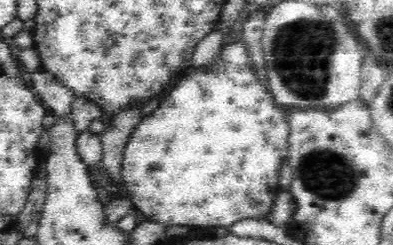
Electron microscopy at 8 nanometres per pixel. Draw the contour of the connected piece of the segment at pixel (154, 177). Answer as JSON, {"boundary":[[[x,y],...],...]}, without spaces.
{"boundary":[[[242,42],[223,47],[221,61],[213,65],[209,71],[198,71],[190,67],[189,71],[179,79],[171,95],[160,103],[159,107],[148,117],[145,118],[135,129],[133,135],[129,137],[125,156],[123,159],[123,182],[127,193],[131,195],[132,205],[136,210],[145,215],[149,222],[161,224],[166,227],[187,227],[189,229],[215,229],[218,227],[231,228],[237,221],[245,217],[266,218],[273,207],[275,197],[281,192],[278,183],[278,170],[283,159],[288,159],[289,148],[289,128],[286,120],[286,110],[284,107],[275,104],[274,96],[269,91],[265,91],[262,83],[259,83],[258,76],[252,67],[251,60],[247,55],[246,47]]]}

